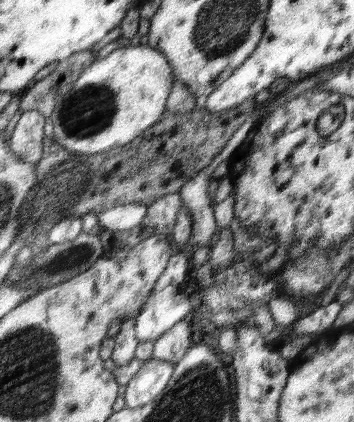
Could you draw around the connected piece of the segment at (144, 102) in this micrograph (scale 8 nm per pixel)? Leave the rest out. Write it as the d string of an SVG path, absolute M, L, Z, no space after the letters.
M124 44L123 46L113 50L106 57L93 60L92 65L82 71L80 79L74 84L74 87L70 91L66 91L60 95L56 110L52 117L55 127L53 138L59 143L59 146L67 148L70 152L75 152L80 155L84 155L84 153L92 155L92 153L100 153L100 151L112 149L112 147L116 147L116 145L126 145L126 143L130 143L134 137L138 137L142 131L146 131L150 125L154 125L162 115L166 115L166 100L168 99L168 94L170 93L174 82L176 82L174 68L171 67L170 60L167 59L167 56L164 55L163 52L160 52L158 48L143 44L140 46Z

